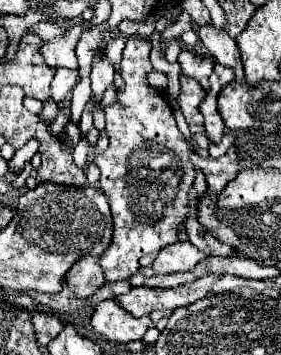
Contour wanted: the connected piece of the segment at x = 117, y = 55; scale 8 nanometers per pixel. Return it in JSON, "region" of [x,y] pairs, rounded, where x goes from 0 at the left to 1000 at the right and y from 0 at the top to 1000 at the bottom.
{"region":[[[409,104],[409,110],[395,110],[395,115],[381,121],[381,132],[374,132],[374,155],[381,155],[388,172],[402,177],[409,200],[416,200],[416,189],[423,189],[423,177],[431,177],[431,149],[438,149],[438,132],[445,132],[438,121],[445,121],[438,104]]]}

